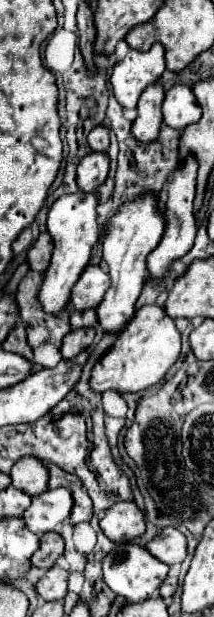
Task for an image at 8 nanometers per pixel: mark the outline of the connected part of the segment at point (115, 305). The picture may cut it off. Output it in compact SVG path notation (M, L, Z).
M142 196L130 204L124 204L120 212L108 224L108 236L104 238L104 262L110 268L110 284L108 292L104 294L102 304L96 308L98 324L104 332L120 332L126 322L134 316L136 300L142 292L144 282L148 280L146 256L158 246L164 234L164 216L158 214L158 204L154 196Z

